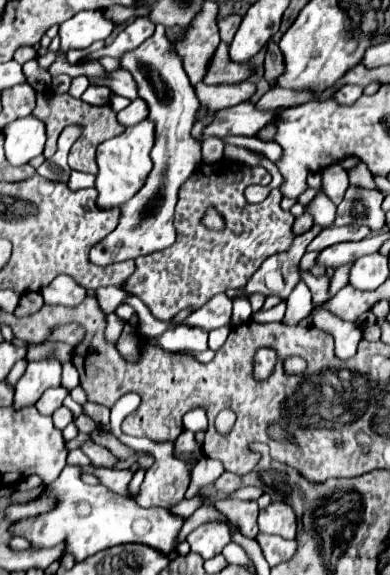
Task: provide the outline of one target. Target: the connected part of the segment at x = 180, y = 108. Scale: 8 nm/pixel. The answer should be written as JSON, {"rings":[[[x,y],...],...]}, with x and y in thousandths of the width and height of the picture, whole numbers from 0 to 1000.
{"rings":[[[403,42],[403,52],[382,70],[305,101],[305,115],[331,122],[351,143],[351,163],[377,177],[382,202],[397,212],[397,254],[387,261],[392,296],[356,337],[346,337],[310,362],[305,393],[274,414],[264,414],[264,421],[238,428],[233,456],[254,463],[315,456],[331,449],[346,452],[351,445],[423,435],[449,421],[454,407],[444,393],[444,362],[454,351],[454,334],[515,282],[515,250],[490,240],[490,219],[510,191],[510,174],[500,157],[490,157],[490,143],[479,143],[479,129],[469,129],[459,97],[418,66],[418,52],[423,49]]]}

